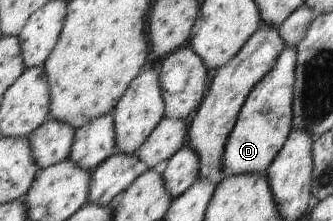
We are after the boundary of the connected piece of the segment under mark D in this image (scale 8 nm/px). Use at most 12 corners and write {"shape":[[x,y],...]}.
{"shape":[[296,47],[253,86],[225,175],[261,174],[292,130]]}

